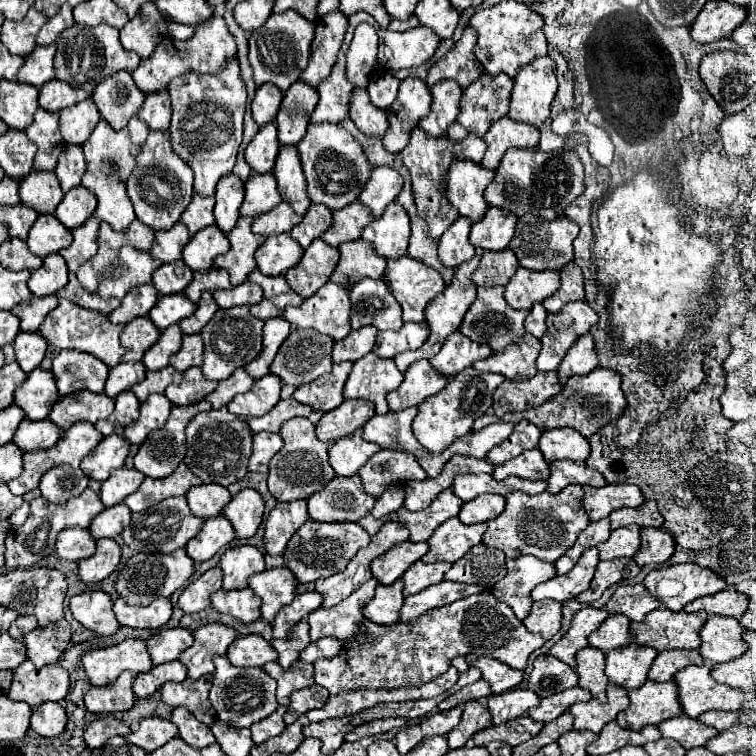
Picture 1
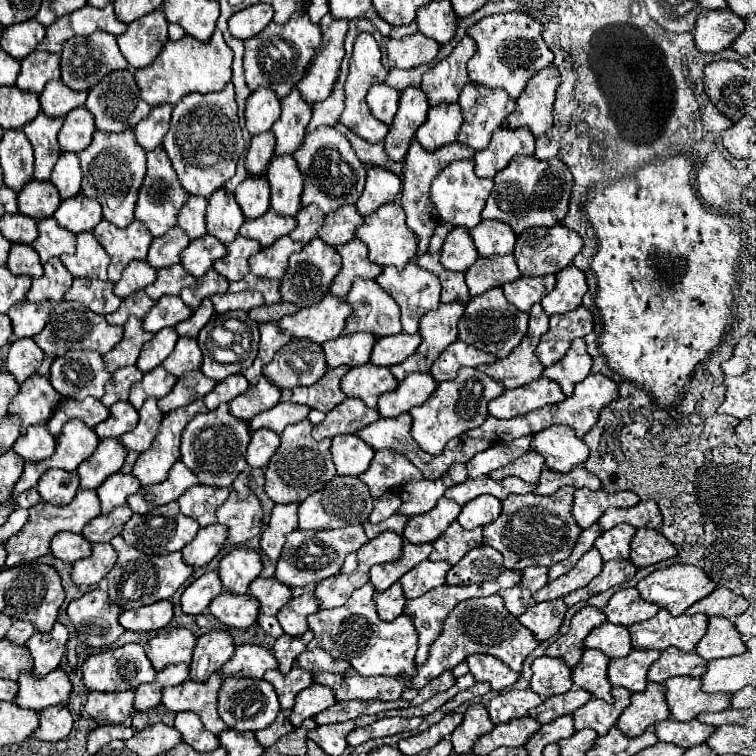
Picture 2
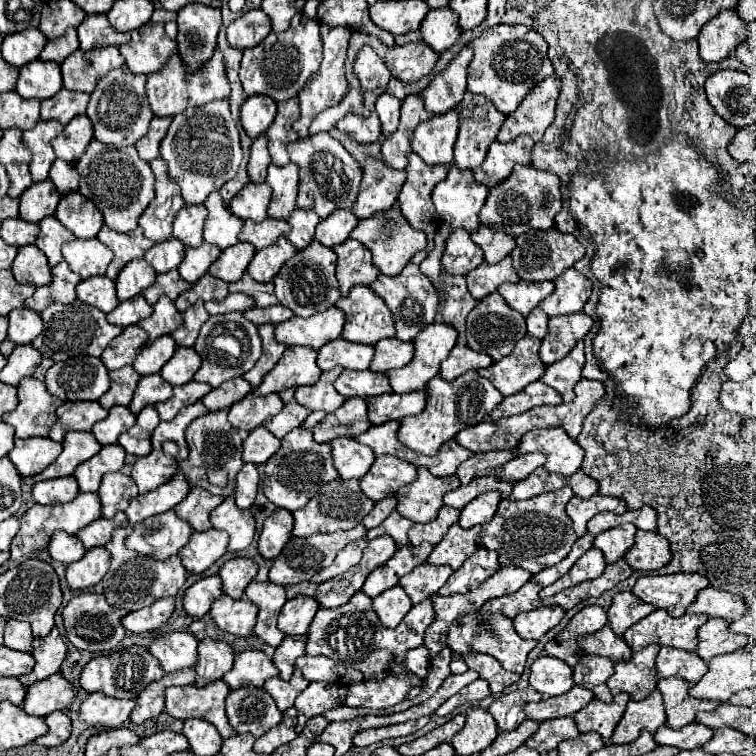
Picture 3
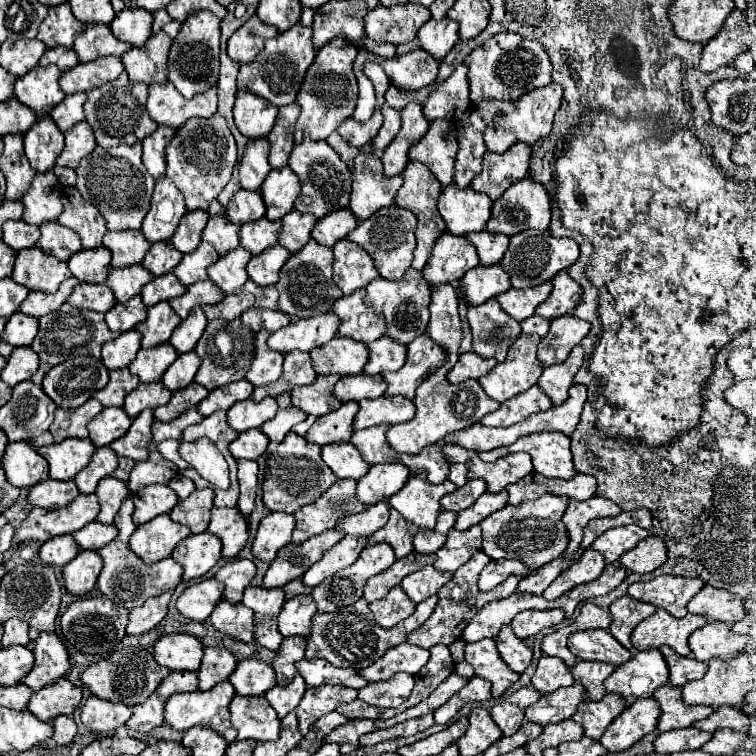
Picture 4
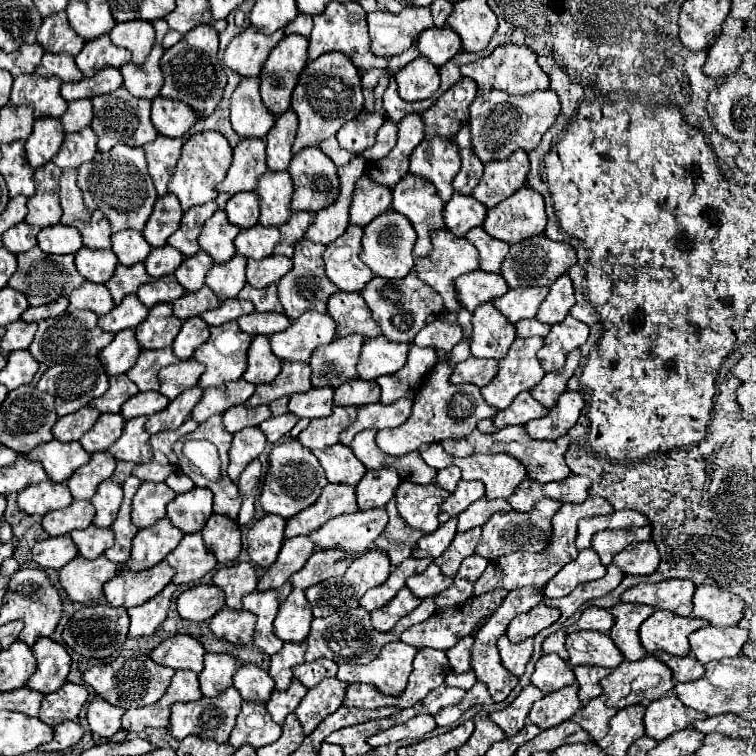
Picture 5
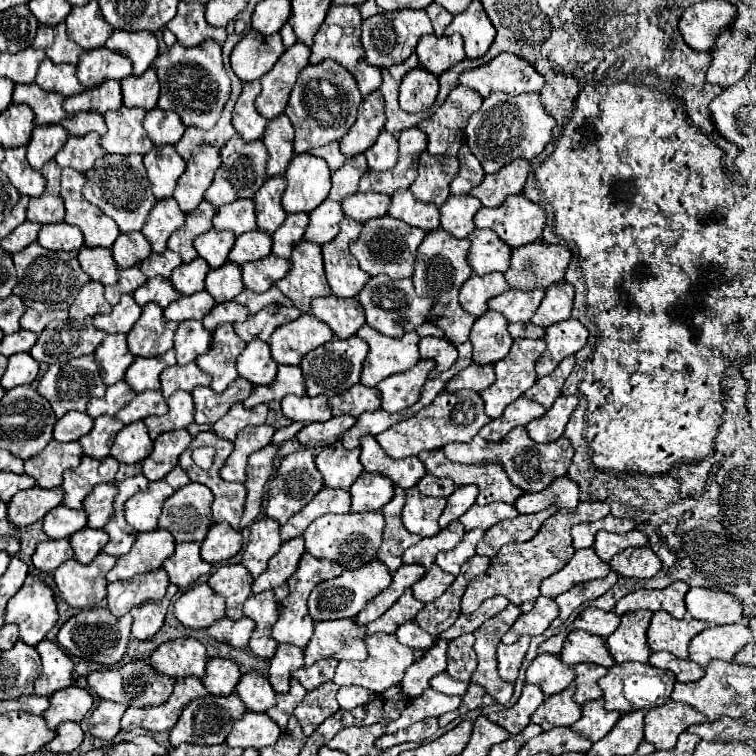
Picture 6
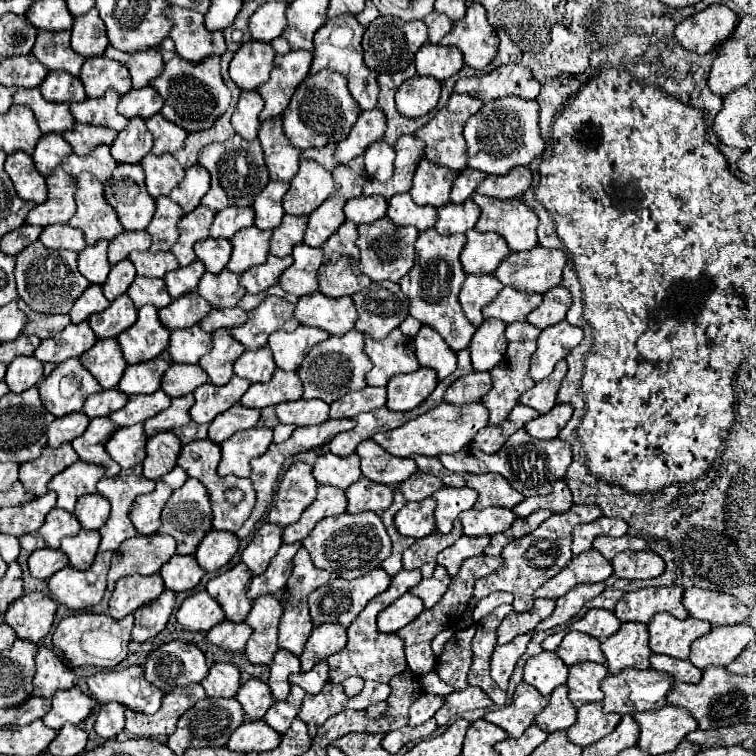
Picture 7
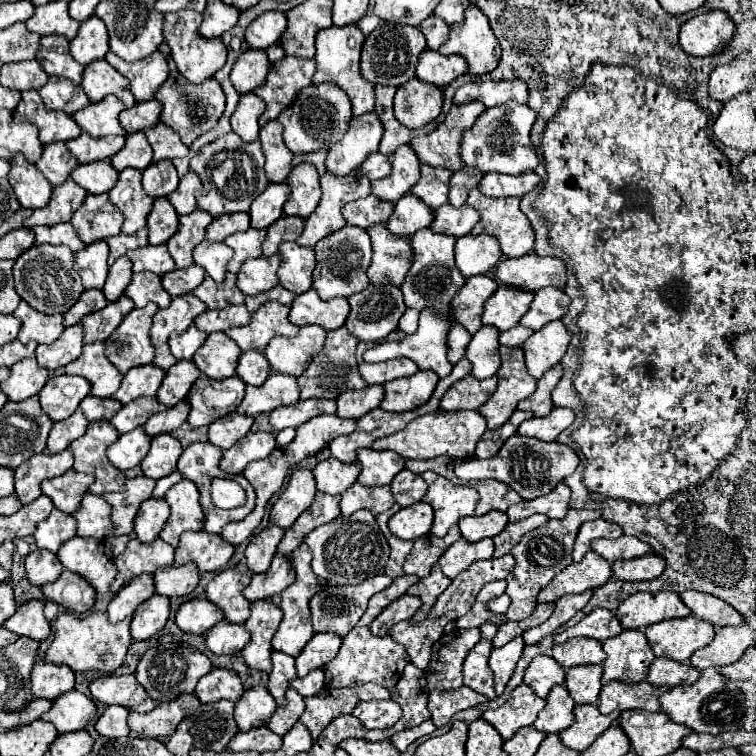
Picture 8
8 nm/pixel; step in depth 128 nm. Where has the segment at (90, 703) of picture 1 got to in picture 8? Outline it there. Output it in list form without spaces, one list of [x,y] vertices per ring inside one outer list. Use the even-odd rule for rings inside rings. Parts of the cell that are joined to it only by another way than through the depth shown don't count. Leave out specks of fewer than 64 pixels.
[[[108,706],[96,722],[96,732],[106,738],[128,736],[130,730],[128,730],[126,718],[128,718],[128,710],[124,706]]]

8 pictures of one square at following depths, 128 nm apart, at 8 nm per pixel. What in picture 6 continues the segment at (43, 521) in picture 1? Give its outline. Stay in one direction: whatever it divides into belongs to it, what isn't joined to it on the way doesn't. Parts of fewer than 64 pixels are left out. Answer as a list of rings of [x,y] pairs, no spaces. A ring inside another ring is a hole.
[[[58,506],[46,514],[44,532],[54,540],[72,536],[74,532],[78,532],[80,528],[86,526],[86,520],[88,520],[88,516],[84,510],[72,510],[66,506]]]

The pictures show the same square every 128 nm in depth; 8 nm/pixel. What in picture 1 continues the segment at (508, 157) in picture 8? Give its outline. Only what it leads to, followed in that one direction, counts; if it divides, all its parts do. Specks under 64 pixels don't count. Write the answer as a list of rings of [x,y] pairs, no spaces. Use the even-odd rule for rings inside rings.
[[[540,56],[520,66],[514,76],[508,116],[540,128],[550,116],[550,104],[556,90],[556,62],[550,56]]]

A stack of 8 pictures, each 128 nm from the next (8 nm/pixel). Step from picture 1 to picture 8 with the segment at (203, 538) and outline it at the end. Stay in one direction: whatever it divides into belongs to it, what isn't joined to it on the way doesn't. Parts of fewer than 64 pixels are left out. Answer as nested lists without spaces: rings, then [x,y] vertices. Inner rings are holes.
[[[188,562],[184,566],[164,566],[154,572],[156,592],[164,596],[186,596],[198,586],[198,568]]]

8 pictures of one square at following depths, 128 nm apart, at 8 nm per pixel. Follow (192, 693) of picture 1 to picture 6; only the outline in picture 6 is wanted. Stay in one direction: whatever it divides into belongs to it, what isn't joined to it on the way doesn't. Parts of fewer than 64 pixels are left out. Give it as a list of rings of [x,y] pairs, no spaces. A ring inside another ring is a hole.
[[[232,692],[228,696],[206,696],[206,698],[192,700],[182,708],[180,720],[170,730],[170,744],[172,746],[180,746],[182,742],[188,742],[188,744],[224,744],[226,736],[232,730],[234,720],[242,718],[244,712],[246,712],[246,706],[242,704],[242,700],[238,698],[236,692]]]

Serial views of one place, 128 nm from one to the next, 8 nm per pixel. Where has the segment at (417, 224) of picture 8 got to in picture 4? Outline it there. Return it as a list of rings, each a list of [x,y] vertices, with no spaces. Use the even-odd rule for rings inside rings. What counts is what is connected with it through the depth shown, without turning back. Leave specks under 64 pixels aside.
[[[408,162],[404,174],[404,184],[402,188],[398,190],[396,194],[396,204],[400,208],[406,208],[410,212],[416,214],[418,218],[418,228],[416,228],[416,240],[418,240],[418,246],[414,250],[414,260],[412,260],[412,268],[416,270],[422,270],[430,258],[430,252],[432,252],[432,246],[434,242],[446,232],[446,226],[444,226],[444,220],[440,218],[438,210],[436,210],[436,200],[438,200],[438,194],[440,194],[440,182],[436,182],[436,176],[420,162]]]

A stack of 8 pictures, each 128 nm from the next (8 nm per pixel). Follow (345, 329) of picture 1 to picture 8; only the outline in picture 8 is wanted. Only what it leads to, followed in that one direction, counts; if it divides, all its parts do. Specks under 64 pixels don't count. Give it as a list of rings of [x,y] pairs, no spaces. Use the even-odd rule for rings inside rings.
[[[304,326],[294,338],[286,336],[272,338],[264,354],[274,372],[292,374],[298,378],[308,368],[308,362],[314,358],[314,354],[322,350],[324,340],[326,340],[324,328]]]

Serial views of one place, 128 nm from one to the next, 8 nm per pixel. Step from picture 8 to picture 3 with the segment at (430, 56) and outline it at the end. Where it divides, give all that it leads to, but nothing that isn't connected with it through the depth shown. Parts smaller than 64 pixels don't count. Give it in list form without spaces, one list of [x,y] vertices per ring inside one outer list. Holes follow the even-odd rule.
[[[450,6],[430,10],[420,24],[422,38],[440,54],[448,50],[460,36],[456,12]]]

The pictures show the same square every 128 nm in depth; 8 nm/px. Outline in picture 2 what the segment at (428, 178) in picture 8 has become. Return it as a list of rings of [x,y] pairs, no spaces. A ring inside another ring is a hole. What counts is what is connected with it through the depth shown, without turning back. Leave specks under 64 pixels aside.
[[[458,102],[438,104],[428,110],[426,122],[418,128],[416,138],[426,150],[436,150],[458,138],[462,126],[462,112]]]

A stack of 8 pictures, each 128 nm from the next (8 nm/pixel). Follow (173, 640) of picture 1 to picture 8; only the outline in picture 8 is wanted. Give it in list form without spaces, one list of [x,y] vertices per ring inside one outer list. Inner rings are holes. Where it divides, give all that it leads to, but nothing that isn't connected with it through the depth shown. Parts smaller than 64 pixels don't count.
[[[160,644],[156,648],[150,648],[142,656],[142,660],[140,660],[138,668],[136,668],[136,678],[148,690],[150,698],[154,702],[162,704],[162,702],[170,702],[178,694],[194,692],[196,682],[204,674],[208,674],[210,670],[212,670],[212,662],[200,650],[190,648],[190,646],[184,646],[184,644]]]

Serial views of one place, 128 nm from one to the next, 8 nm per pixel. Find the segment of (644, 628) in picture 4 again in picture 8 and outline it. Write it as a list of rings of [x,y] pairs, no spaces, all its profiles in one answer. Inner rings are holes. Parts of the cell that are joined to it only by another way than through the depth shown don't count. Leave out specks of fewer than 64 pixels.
[[[696,616],[662,620],[646,628],[648,644],[656,656],[668,656],[686,662],[698,648],[704,648],[714,638],[714,626]]]

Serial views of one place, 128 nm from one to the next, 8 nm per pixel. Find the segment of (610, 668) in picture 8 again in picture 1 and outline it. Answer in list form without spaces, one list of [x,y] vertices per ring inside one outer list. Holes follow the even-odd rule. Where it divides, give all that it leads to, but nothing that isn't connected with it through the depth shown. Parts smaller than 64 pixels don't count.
[[[634,584],[634,586],[620,586],[612,598],[606,604],[606,610],[612,612],[624,612],[634,622],[640,622],[648,612],[660,608],[660,600],[654,598],[644,584]]]

